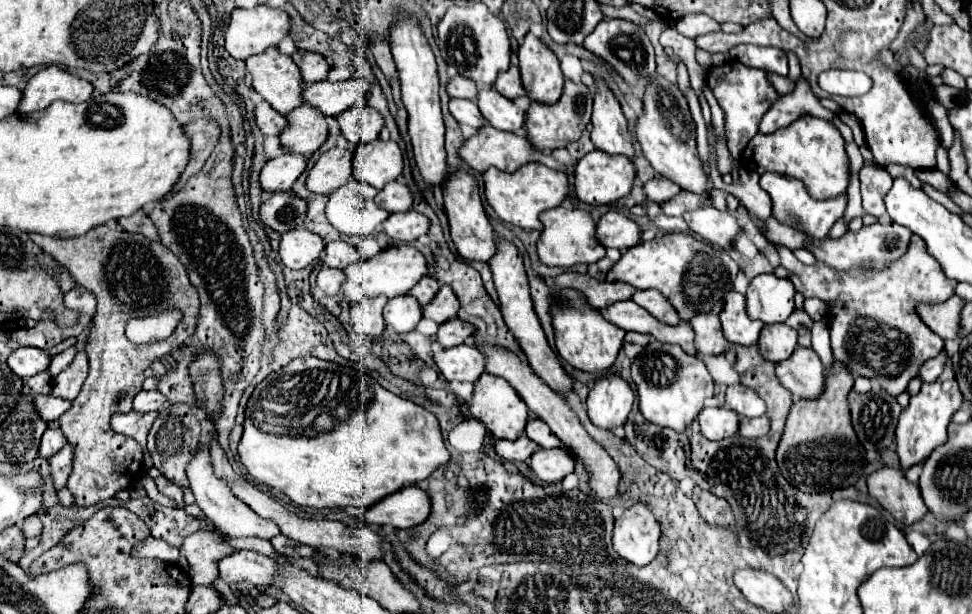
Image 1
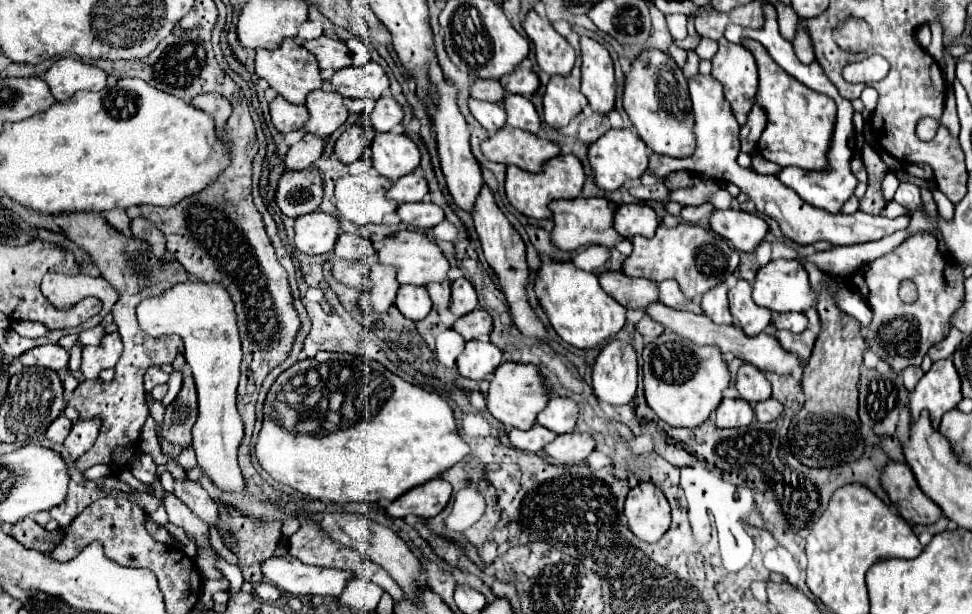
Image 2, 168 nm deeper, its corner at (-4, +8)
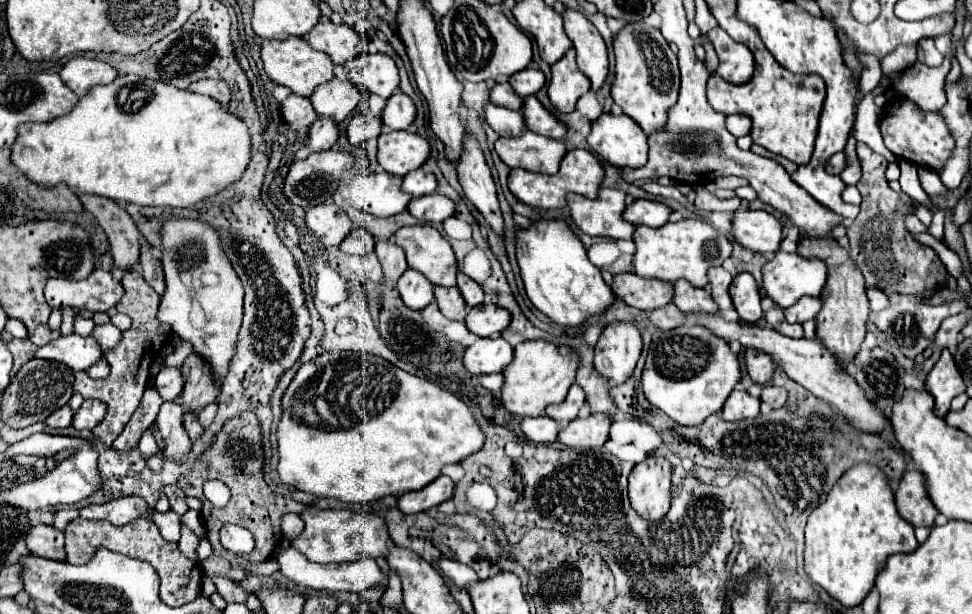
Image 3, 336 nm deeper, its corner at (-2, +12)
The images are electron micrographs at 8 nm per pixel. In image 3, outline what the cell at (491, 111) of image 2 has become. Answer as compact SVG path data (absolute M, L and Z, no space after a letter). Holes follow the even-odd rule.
M488 102L484 106L484 118L490 124L490 128L500 136L518 136L524 130L524 120L518 110L500 108Z

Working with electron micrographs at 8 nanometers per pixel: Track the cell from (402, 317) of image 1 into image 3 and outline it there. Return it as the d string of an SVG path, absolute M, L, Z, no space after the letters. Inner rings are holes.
M410 268L400 276L398 292L410 310L424 310L434 300L434 284Z

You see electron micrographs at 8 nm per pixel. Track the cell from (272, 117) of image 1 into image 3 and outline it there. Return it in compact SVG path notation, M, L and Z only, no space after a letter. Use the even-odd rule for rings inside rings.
M290 94L282 104L280 104L280 112L284 122L288 124L290 130L302 130L308 128L318 116L310 104L310 98L302 98L296 94Z

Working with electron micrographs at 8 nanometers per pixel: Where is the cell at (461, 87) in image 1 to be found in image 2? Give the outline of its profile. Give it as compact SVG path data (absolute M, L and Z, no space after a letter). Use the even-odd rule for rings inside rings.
M476 80L472 86L472 98L476 98L476 100L502 104L504 96L506 96L506 92L500 86L500 82L496 82L496 80Z

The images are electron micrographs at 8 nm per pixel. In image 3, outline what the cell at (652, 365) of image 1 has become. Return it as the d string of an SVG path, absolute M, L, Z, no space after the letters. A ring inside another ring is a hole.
M678 326L674 330L662 332L648 350L646 366L642 372L642 390L650 404L666 412L674 422L682 426L696 426L704 418L722 410L728 394L740 380L740 362L738 356L730 352L728 344L722 338L716 338L712 332L700 326Z

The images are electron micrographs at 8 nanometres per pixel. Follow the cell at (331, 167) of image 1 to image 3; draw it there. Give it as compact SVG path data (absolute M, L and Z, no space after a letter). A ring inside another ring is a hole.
M362 112L362 114L356 114L346 130L346 136L348 136L348 142L352 148L360 148L366 140L370 138L378 138L380 134L380 126L382 126L382 120L378 116L372 116L370 112Z

